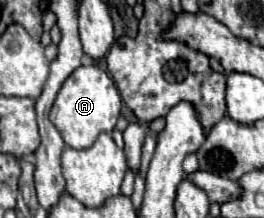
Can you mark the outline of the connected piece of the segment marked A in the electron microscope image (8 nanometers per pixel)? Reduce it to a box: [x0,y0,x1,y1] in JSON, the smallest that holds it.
[50,65,122,149]

